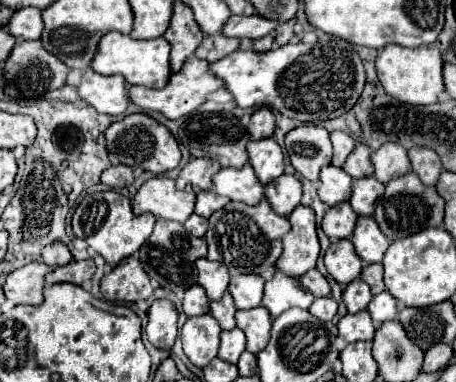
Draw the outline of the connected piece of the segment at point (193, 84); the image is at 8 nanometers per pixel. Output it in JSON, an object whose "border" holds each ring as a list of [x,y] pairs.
{"border":[[[189,56],[189,60],[185,60],[181,72],[173,74],[173,80],[169,80],[169,84],[161,90],[155,88],[141,88],[141,86],[131,86],[129,88],[129,100],[137,106],[141,106],[143,110],[155,110],[161,112],[165,118],[175,120],[181,118],[185,114],[191,114],[193,110],[197,110],[211,92],[223,88],[223,80],[217,78],[211,70],[209,70],[209,62],[197,58],[197,56]]]}

